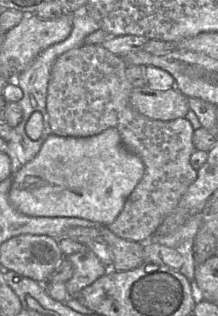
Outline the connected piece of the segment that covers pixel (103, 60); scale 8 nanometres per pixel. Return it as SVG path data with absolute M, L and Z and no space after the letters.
M82 45L69 50L52 67L46 107L53 134L63 137L88 137L115 128L124 147L142 160L145 167L142 179L127 198L118 217L107 227L120 238L144 244L152 239L160 224L197 178L197 170L190 164L190 157L195 151L195 130L185 117L161 121L150 119L135 110L130 104L130 95L134 88L126 77L127 67L121 56L109 52L101 45Z

